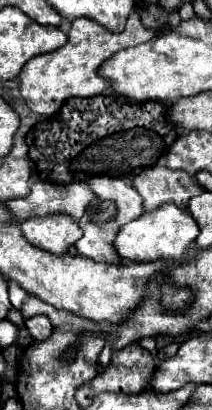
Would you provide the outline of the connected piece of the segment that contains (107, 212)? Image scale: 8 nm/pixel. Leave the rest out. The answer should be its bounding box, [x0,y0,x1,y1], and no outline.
[76,177,144,263]

